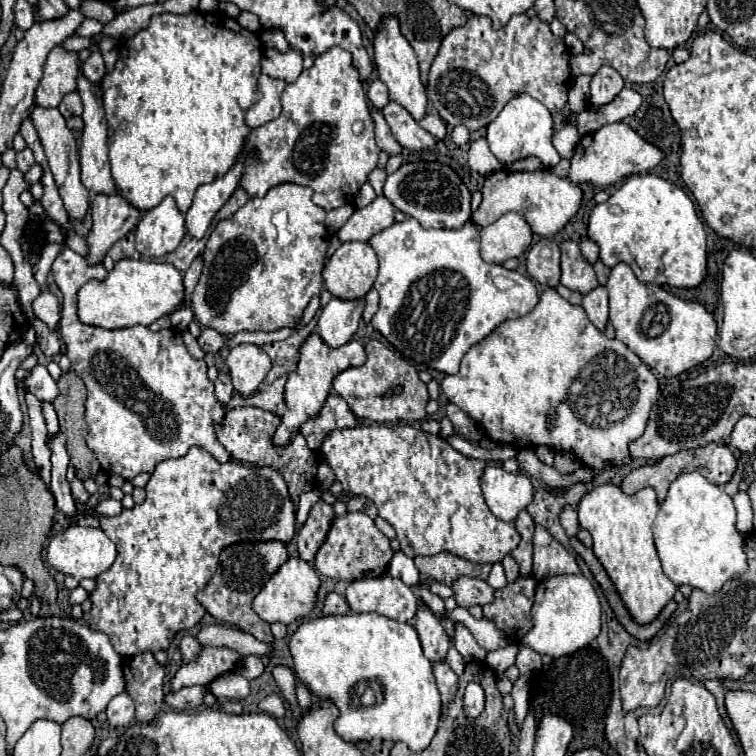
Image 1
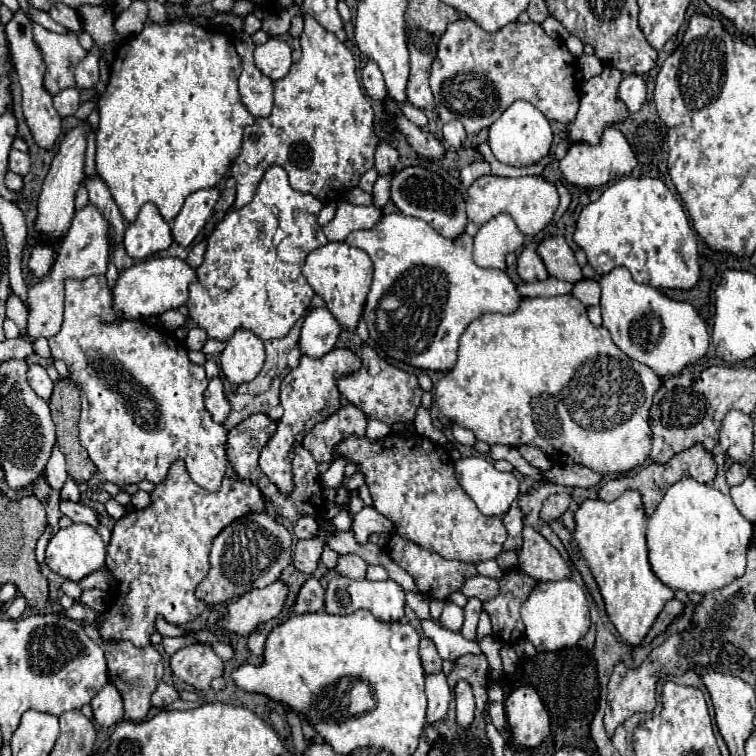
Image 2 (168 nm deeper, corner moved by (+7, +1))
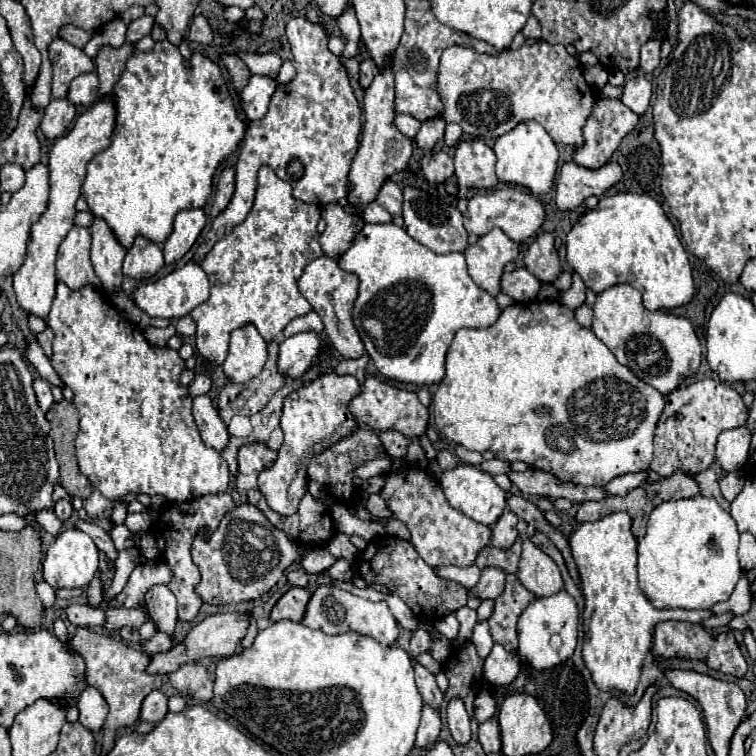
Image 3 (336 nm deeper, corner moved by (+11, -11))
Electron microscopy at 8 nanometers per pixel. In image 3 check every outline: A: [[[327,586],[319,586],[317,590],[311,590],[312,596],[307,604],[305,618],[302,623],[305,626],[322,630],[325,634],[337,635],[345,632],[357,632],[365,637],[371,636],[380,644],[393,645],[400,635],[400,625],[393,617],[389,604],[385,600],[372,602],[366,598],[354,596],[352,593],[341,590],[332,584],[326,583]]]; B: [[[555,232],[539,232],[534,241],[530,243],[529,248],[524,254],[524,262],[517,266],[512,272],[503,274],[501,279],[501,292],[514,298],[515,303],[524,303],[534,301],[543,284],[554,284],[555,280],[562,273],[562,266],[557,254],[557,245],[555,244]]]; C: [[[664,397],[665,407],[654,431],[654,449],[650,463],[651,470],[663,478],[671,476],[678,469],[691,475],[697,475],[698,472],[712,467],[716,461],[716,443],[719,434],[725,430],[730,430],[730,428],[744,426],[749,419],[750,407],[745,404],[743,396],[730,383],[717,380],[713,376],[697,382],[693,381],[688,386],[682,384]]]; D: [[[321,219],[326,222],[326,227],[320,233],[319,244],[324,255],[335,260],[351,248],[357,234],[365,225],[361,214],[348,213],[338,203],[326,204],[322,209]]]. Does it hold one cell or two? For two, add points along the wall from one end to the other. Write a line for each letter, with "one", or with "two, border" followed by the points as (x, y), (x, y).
A: one
B: two, border (522, 265), (533, 274), (542, 284)
C: one
D: one

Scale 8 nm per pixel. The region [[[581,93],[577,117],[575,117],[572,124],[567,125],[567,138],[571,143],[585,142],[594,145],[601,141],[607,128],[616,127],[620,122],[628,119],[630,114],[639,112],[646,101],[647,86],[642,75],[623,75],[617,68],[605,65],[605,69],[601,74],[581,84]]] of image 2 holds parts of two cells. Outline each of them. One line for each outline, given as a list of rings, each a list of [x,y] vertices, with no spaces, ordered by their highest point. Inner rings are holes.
[[[605,65],[605,69],[603,69],[601,74],[581,84],[582,95],[577,117],[575,117],[575,121],[572,124],[567,125],[567,138],[571,143],[585,142],[592,145],[597,144],[601,141],[607,128],[616,127],[620,122],[628,119],[630,112],[628,112],[627,105],[618,96],[619,86],[623,77],[624,75],[620,70],[613,68],[613,66]]]
[[[624,75],[619,86],[618,96],[627,105],[628,112],[635,114],[639,112],[647,97],[646,81],[642,75]]]

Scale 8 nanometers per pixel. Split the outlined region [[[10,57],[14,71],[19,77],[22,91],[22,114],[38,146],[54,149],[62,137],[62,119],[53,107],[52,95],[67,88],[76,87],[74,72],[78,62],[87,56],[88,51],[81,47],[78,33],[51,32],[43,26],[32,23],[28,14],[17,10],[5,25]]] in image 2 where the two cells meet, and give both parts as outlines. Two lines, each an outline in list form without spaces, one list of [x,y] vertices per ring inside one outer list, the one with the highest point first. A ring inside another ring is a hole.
[[[19,9],[13,14],[13,18],[7,22],[5,30],[12,65],[14,65],[14,71],[19,77],[18,80],[21,85],[23,97],[22,114],[24,114],[26,124],[28,124],[28,128],[30,132],[32,132],[32,136],[38,146],[46,149],[54,149],[58,141],[60,141],[60,137],[63,135],[62,119],[59,117],[57,110],[53,107],[52,94],[49,93],[44,86],[46,65],[41,47],[36,44],[33,38],[32,20],[28,17],[28,14]]]
[[[37,23],[32,25],[33,38],[41,47],[46,65],[44,86],[47,91],[54,95],[61,90],[76,87],[75,67],[88,53],[81,47],[78,33],[51,32]]]

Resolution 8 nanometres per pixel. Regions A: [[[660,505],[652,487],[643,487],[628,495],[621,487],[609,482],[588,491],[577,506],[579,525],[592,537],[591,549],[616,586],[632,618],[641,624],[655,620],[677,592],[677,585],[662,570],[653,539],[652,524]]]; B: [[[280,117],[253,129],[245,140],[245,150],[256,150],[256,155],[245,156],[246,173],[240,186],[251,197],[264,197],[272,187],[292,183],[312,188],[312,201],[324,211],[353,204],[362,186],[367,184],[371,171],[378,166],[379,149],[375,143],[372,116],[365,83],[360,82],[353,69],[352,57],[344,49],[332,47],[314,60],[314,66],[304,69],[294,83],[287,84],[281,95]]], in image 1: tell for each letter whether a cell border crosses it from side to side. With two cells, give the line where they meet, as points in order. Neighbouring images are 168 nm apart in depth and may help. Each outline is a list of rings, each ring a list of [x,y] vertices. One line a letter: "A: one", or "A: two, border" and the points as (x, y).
A: one
B: one

